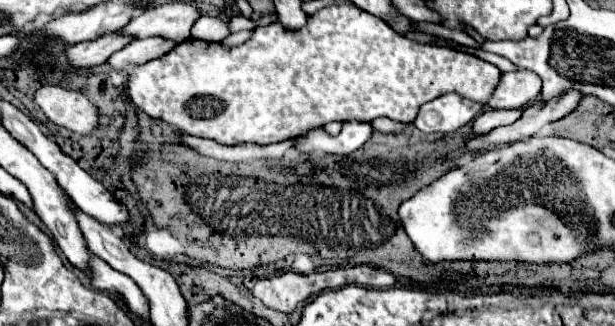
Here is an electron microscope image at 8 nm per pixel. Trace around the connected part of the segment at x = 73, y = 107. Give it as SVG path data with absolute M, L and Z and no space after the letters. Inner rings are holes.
M45 85L35 93L35 103L55 125L67 127L69 131L87 135L97 125L97 109L79 91Z

